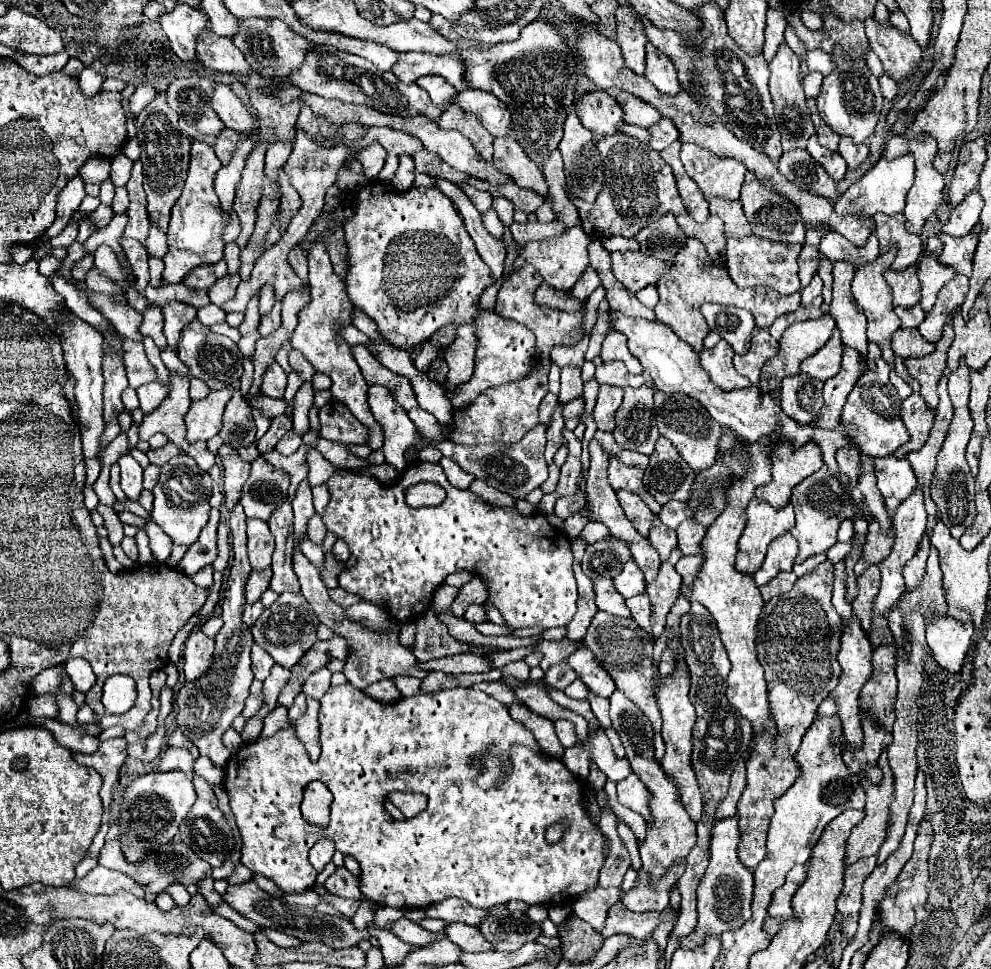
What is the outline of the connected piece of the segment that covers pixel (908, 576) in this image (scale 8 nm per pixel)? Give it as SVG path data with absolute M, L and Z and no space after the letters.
M924 536L922 542L920 542L920 548L916 552L916 556L906 564L906 568L902 572L904 574L904 580L906 580L906 588L908 588L906 592L918 588L918 584L922 582L922 576L926 574L928 552L930 552L930 540L928 540L928 536Z

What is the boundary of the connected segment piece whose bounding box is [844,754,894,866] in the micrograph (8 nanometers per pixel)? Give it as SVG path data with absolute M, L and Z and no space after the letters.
M886 754L880 756L878 766L884 772L884 780L878 786L860 780L866 790L866 816L860 824L852 828L852 834L846 842L846 860L844 860L846 866L856 862L858 858L878 854L878 848L882 846L886 836L888 804L892 802L892 792L894 792L892 772L890 772Z

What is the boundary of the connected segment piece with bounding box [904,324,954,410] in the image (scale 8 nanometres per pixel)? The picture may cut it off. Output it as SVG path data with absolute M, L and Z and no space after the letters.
M946 324L944 334L942 334L940 342L936 344L936 350L930 356L904 360L904 366L910 372L910 376L920 382L920 394L926 400L926 404L928 404L930 410L934 410L936 404L938 404L936 384L938 384L940 374L946 370L946 350L948 350L948 346L950 346L952 340L954 340L952 326Z

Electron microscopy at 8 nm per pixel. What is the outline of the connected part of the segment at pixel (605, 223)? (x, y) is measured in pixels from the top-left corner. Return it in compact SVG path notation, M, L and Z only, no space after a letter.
M612 134L612 136L600 138L598 150L606 164L606 188L598 194L594 204L586 204L584 200L570 198L578 208L582 228L590 238L608 238L608 236L634 238L646 224L658 220L666 212L672 212L676 216L676 222L682 228L686 228L686 234L692 238L698 238L706 246L714 264L724 266L726 240L724 240L722 220L718 216L710 216L704 224L698 224L686 212L686 208L682 208L682 198L678 196L672 168L662 160L660 152L624 134Z

